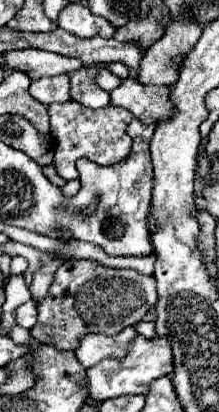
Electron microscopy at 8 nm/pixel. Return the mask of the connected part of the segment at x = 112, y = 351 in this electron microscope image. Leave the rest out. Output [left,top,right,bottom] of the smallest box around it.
[75,328,135,368]

